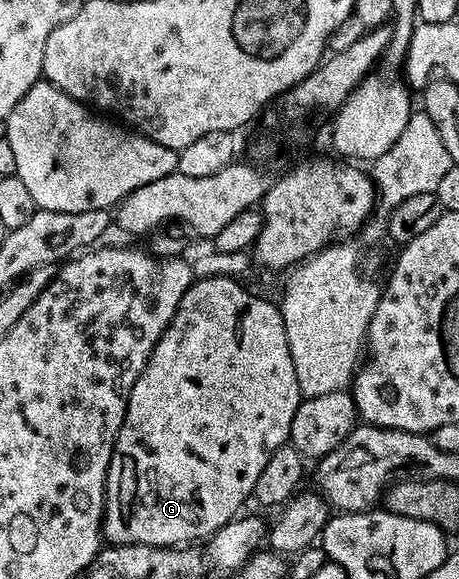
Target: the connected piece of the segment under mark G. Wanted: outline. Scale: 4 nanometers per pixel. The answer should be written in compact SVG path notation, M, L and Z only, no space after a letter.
M232 275L226 277L201 277L193 280L192 286L186 291L186 295L182 295L182 303L178 303L178 311L174 311L174 319L170 319L166 331L162 331L162 335L158 339L158 343L154 347L154 351L150 355L146 367L138 375L138 379L130 391L126 415L122 419L122 427L116 436L114 451L110 455L110 467L108 468L106 487L104 488L104 524L102 526L102 537L108 545L158 545L161 547L180 547L185 543L196 543L201 539L211 537L212 534L219 531L226 522L233 520L233 518L243 510L240 508L243 507L244 500L249 500L249 498L252 497L252 488L254 487L254 483L258 483L258 475L262 471L262 467L266 467L266 459L270 459L270 455L274 455L274 451L277 447L285 444L285 442L291 438L294 411L298 411L302 400L302 394L298 387L298 375L294 371L294 359L290 359L290 343L286 339L286 327L284 326L284 320L280 314L280 306L275 300L267 301L266 298L259 297L258 294L251 293L248 289L243 289L236 281L239 280Z

